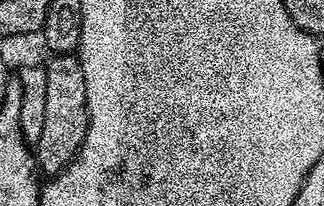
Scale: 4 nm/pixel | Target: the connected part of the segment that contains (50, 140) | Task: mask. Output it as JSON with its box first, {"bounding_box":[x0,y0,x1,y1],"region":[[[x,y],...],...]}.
{"bounding_box":[35,54,89,174],"region":[[[53,54],[48,58],[49,64],[44,65],[47,78],[47,115],[39,142],[35,146],[35,155],[37,167],[42,173],[56,174],[71,163],[81,148],[89,125],[89,107],[80,59],[73,54]]]}

